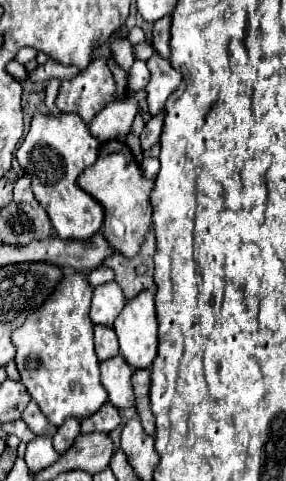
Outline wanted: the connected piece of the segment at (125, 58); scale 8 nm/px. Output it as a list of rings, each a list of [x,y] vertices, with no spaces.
[[[125,38],[115,40],[115,42],[113,42],[113,54],[115,54],[117,64],[119,64],[125,72],[129,72],[131,64],[135,62],[135,54],[133,54],[133,46],[131,46],[131,42],[125,40]]]

